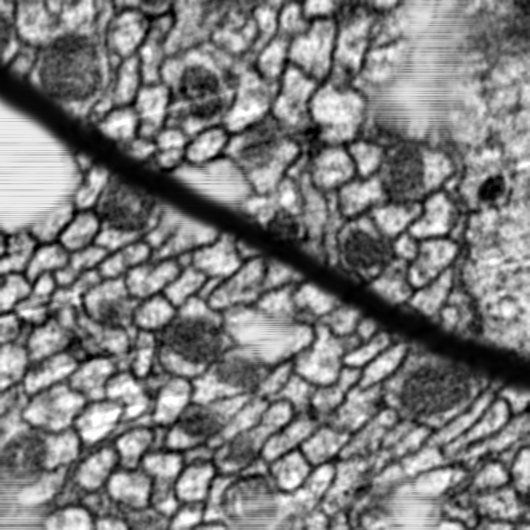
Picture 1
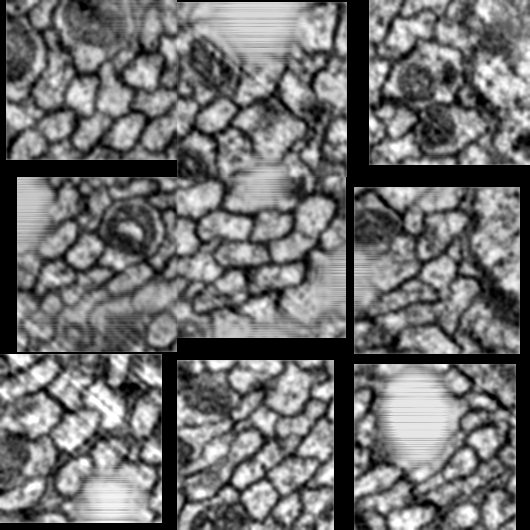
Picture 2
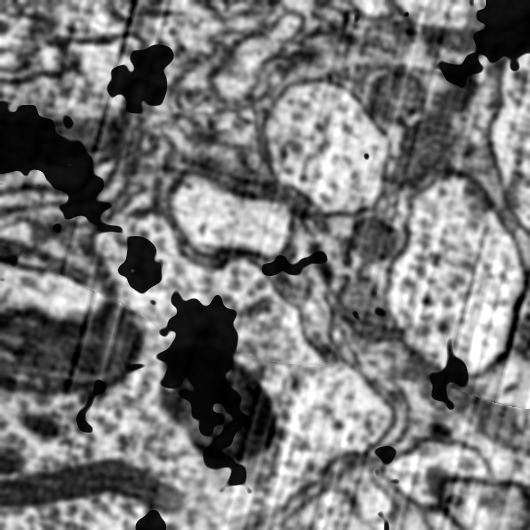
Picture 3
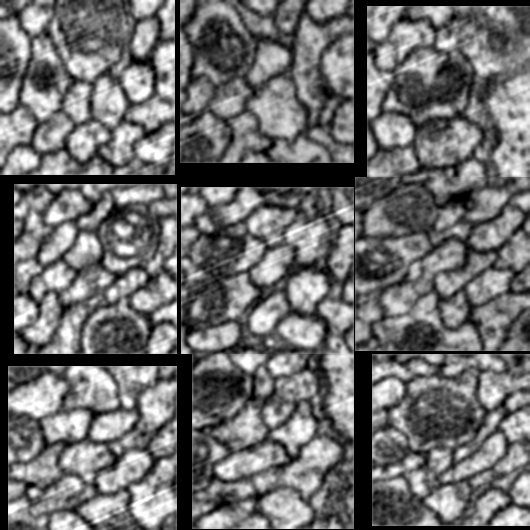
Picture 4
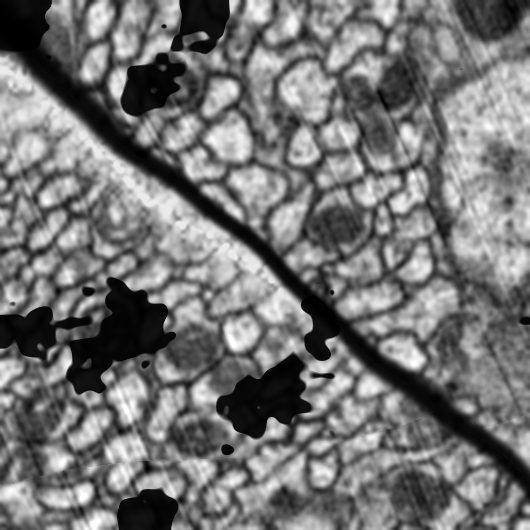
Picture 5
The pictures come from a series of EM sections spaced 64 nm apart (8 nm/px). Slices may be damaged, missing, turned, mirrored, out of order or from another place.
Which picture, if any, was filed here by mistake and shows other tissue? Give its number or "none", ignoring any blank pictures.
3

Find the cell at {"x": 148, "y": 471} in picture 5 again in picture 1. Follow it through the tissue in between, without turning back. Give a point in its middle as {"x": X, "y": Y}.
{"x": 132, "y": 488}

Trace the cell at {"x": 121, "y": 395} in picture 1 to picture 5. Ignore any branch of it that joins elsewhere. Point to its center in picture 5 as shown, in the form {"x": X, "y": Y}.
{"x": 129, "y": 395}

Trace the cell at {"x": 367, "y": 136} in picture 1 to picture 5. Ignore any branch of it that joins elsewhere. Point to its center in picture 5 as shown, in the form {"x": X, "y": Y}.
{"x": 375, "y": 85}

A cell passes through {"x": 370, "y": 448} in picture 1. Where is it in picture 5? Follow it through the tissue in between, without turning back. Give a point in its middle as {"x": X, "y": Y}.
{"x": 420, "y": 429}

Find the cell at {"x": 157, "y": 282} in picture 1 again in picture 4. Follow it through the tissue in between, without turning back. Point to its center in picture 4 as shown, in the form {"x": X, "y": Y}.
{"x": 165, "y": 289}

